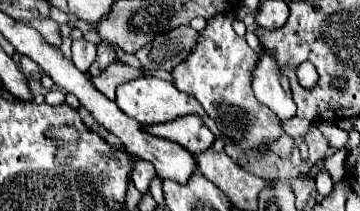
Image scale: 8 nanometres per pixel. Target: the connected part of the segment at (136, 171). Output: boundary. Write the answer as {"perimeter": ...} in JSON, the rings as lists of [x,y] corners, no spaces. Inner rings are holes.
{"perimeter":[[[135,160],[135,168],[131,172],[131,180],[135,184],[135,188],[141,192],[141,194],[147,194],[149,192],[149,186],[153,182],[153,178],[157,176],[155,168],[151,168],[151,164],[147,164],[145,160]]]}

